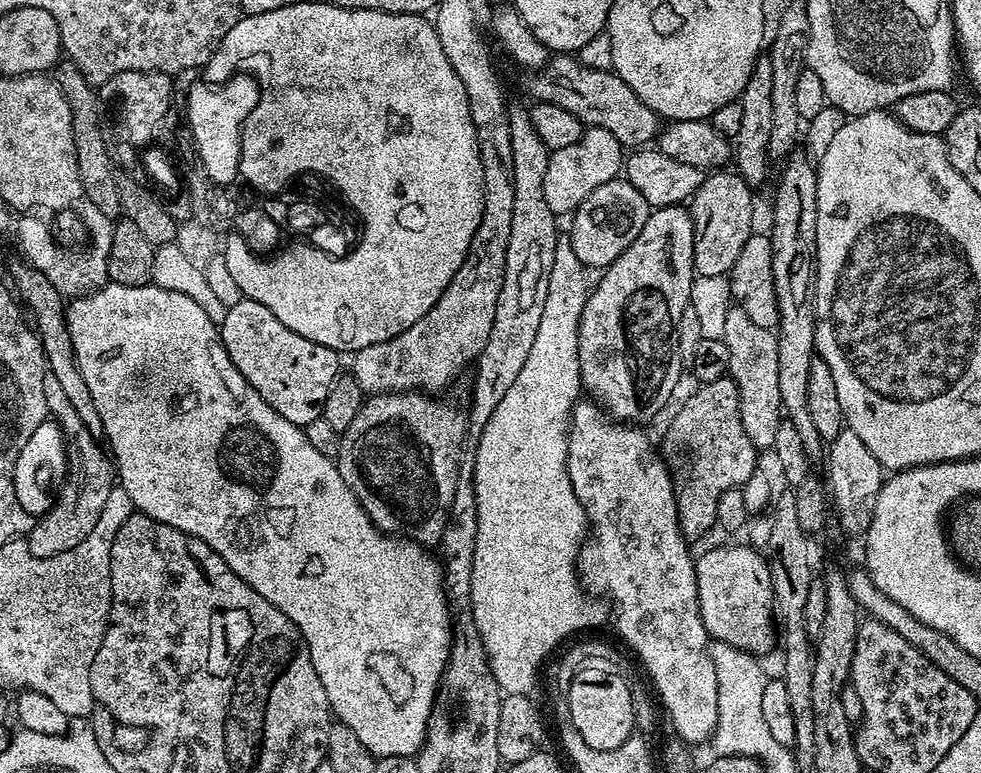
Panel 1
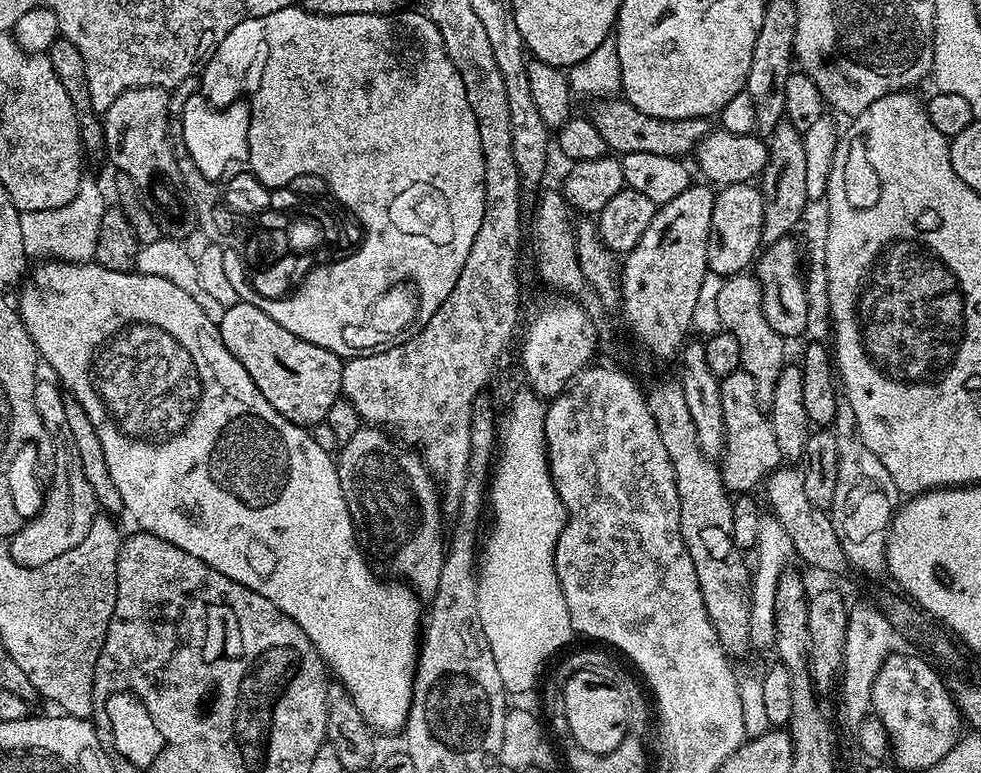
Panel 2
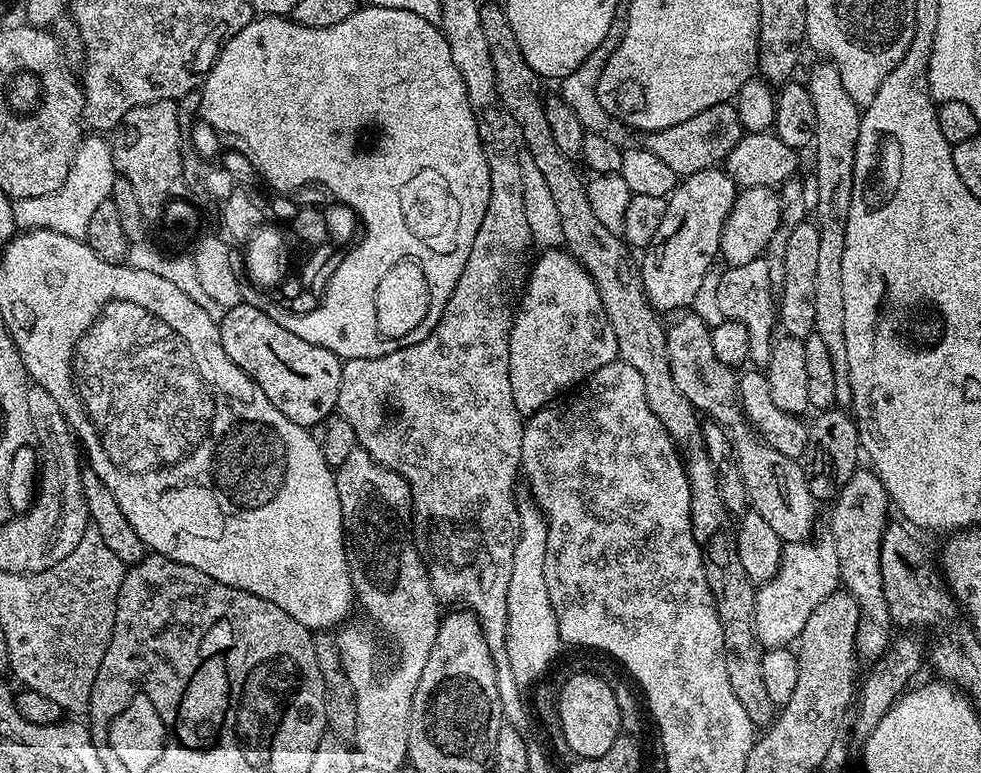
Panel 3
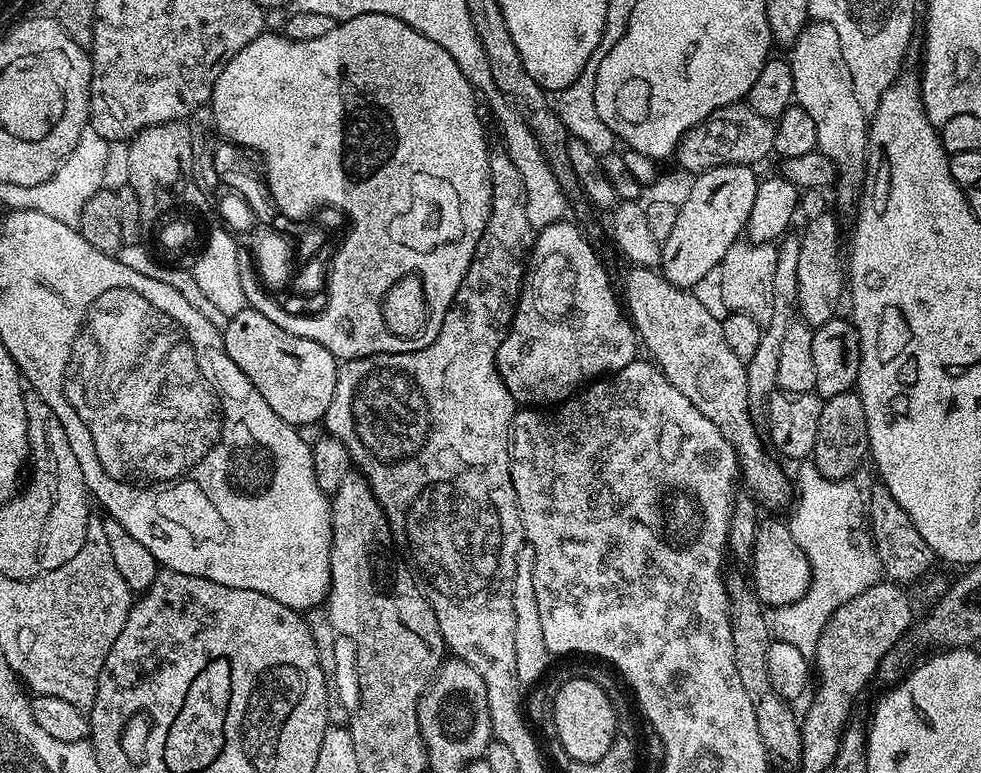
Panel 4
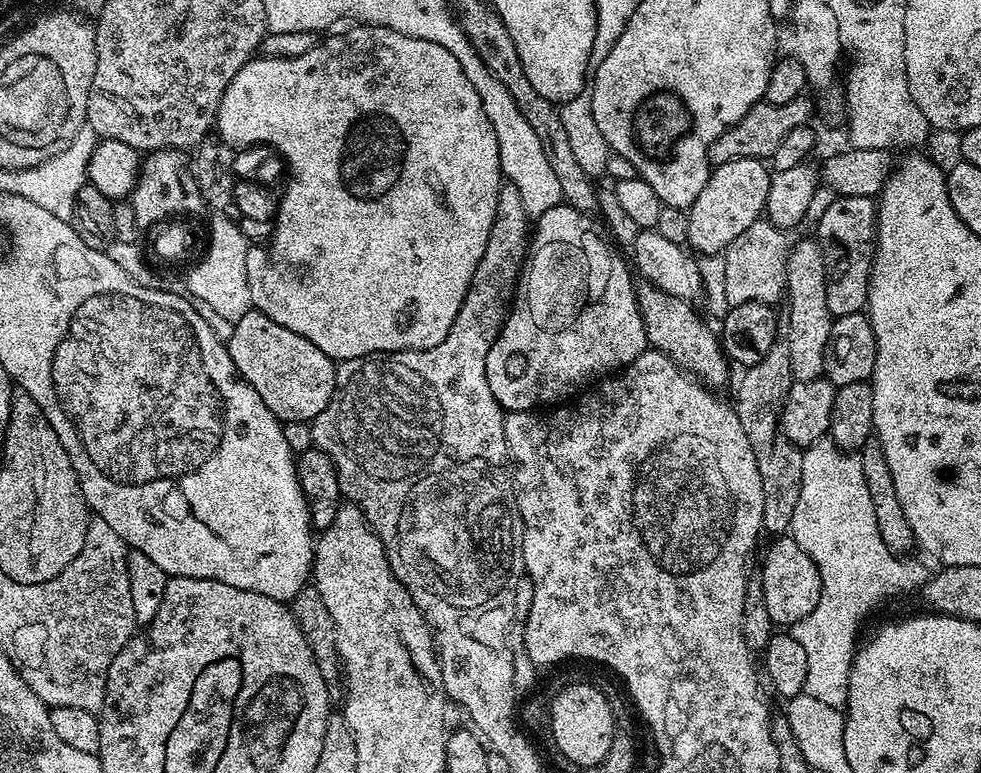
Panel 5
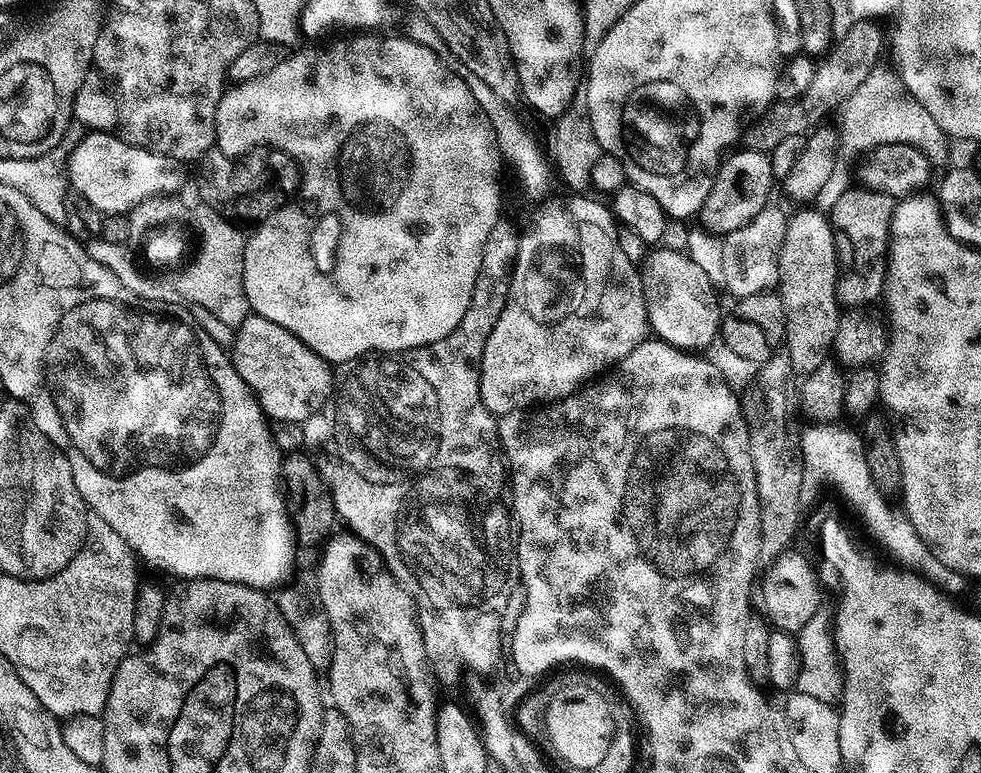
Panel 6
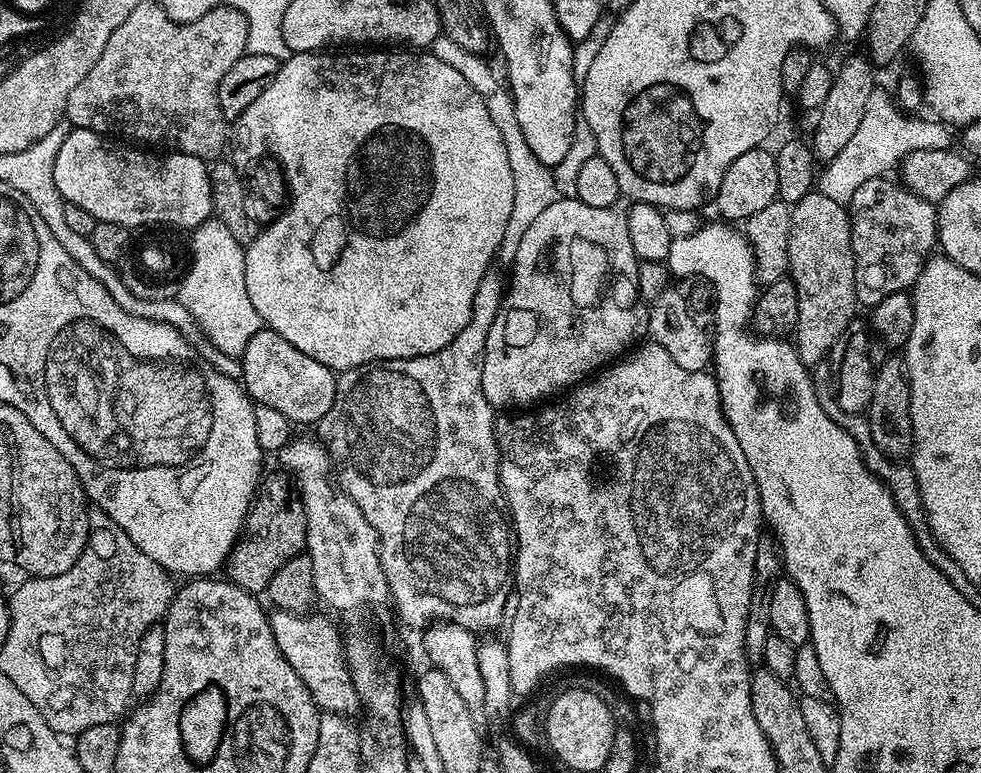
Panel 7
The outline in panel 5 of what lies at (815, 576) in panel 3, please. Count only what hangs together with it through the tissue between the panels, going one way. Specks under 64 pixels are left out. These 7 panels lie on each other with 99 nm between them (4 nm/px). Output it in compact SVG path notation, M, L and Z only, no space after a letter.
M831 438L814 442L803 449L802 458L802 494L798 494L798 506L794 509L794 518L790 535L812 560L824 556L816 565L820 572L820 597L818 606L806 614L790 631L806 653L806 687L803 693L818 698L827 706L843 709L848 702L848 683L852 669L852 657L858 647L856 631L860 628L860 619L871 608L879 606L883 600L896 596L899 592L912 592L921 589L928 580L930 569L920 560L911 560L908 554L900 555L890 550L878 532L878 518L874 518L874 502L870 490L866 490L866 478L862 474L862 462L859 455L844 451Z

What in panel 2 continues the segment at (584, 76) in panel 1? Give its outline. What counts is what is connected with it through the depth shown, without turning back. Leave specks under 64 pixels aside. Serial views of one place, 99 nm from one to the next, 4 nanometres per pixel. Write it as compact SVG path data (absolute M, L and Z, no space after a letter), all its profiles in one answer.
M600 98L590 113L594 126L606 138L606 146L616 154L666 154L684 158L695 153L698 142L710 131L709 121L704 118L654 118L642 114L623 98Z

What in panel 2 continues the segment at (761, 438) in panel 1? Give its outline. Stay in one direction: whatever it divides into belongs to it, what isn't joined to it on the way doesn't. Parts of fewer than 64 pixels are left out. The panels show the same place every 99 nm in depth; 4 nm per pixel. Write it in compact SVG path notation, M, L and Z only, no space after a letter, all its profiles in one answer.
M741 274L725 279L722 290L718 293L718 318L721 329L734 334L738 342L740 368L746 374L750 374L750 378L754 378L756 397L760 399L761 405L771 405L774 382L778 382L778 374L786 363L784 357L786 340L774 331L770 322L766 322L762 310L762 290L755 275Z

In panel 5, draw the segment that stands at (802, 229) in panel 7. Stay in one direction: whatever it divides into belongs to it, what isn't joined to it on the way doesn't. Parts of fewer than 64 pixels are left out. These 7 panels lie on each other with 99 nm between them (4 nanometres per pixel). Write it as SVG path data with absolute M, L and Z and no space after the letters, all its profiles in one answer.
M815 239L800 240L791 245L786 262L786 301L788 300L788 329L790 370L793 381L819 380L824 376L824 359L834 317L826 306L828 266L824 250Z

